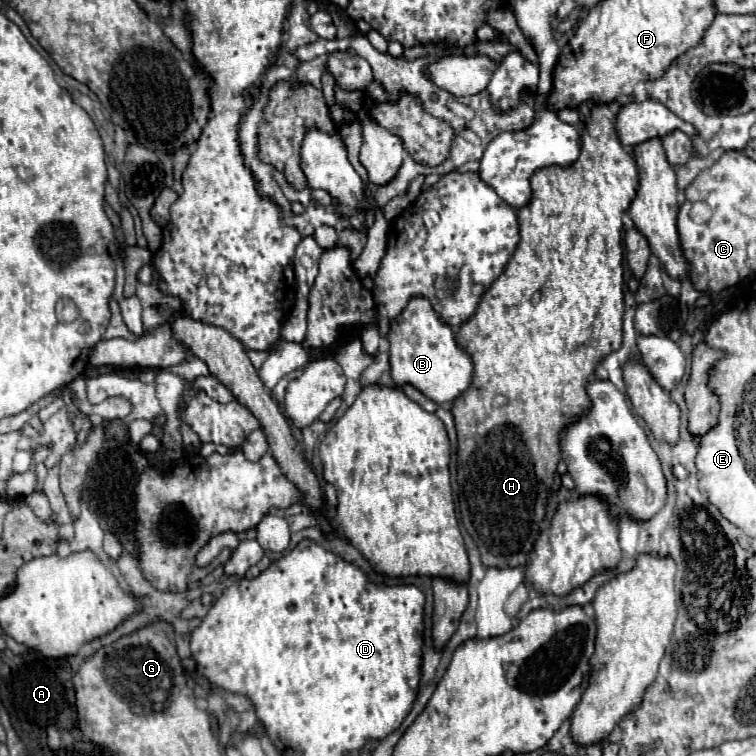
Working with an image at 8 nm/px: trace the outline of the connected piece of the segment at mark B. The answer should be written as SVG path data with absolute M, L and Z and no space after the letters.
M410 299L400 317L390 323L388 341L392 379L398 385L410 383L438 405L454 401L462 391L468 389L472 381L472 359L458 347L452 329L440 321L428 299Z

